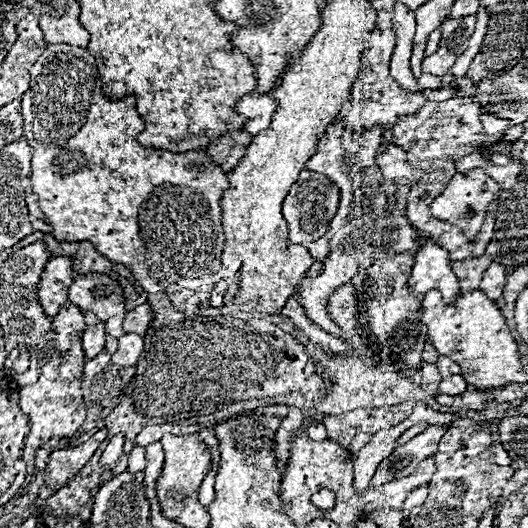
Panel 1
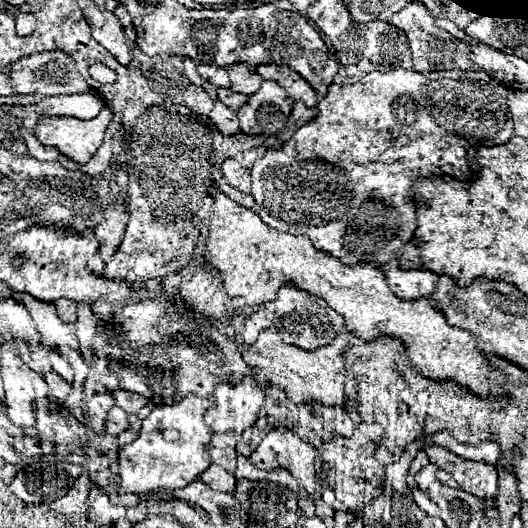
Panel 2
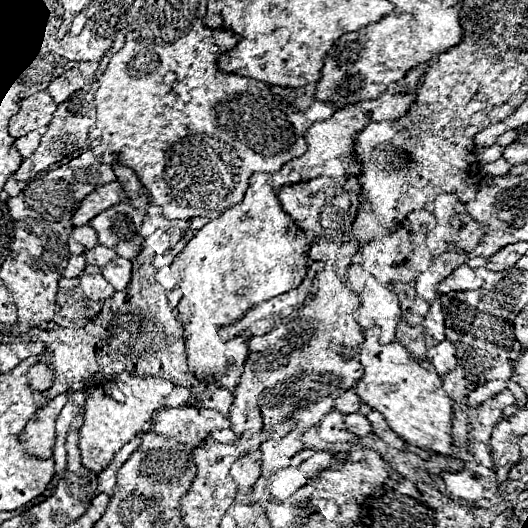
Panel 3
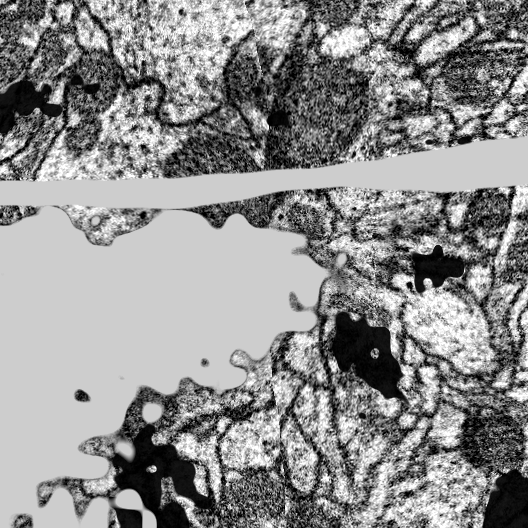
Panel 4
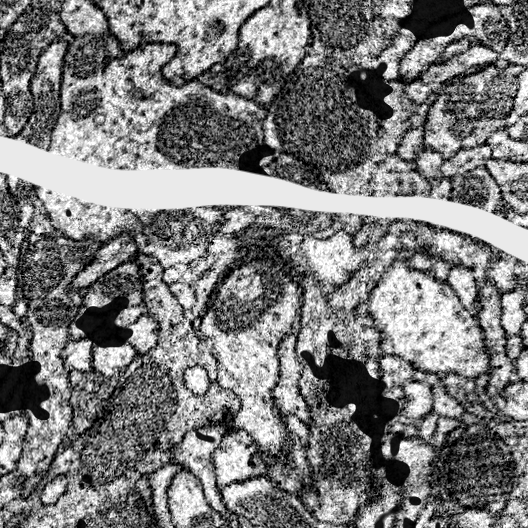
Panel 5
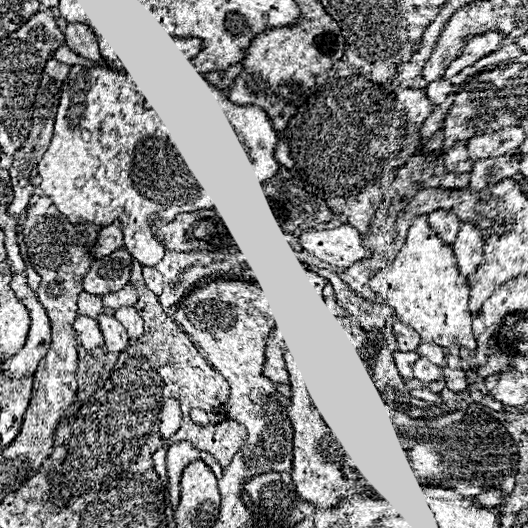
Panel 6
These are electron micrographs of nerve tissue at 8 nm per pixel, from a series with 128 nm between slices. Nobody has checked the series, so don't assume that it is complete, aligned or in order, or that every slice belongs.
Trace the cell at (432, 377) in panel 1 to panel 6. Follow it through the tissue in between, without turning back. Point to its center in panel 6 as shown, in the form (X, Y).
(406, 338)

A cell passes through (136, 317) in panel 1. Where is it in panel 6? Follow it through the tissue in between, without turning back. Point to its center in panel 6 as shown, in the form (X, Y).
(130, 318)

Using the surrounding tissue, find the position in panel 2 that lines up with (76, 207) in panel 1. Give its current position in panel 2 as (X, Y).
(351, 111)

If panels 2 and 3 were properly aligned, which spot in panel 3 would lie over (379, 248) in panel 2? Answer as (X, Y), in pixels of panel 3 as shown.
(283, 120)

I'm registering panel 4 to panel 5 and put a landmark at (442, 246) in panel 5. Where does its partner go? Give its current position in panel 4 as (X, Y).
(456, 236)

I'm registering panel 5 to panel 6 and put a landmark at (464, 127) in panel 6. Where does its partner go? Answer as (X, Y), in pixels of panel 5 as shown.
(436, 138)

